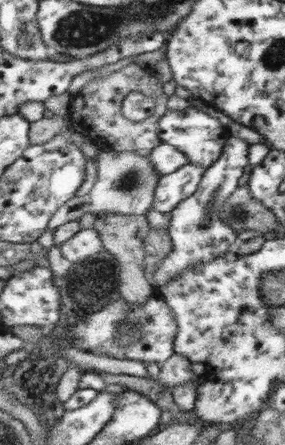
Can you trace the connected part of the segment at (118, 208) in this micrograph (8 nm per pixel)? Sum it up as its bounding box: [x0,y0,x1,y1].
[49,150,163,230]

